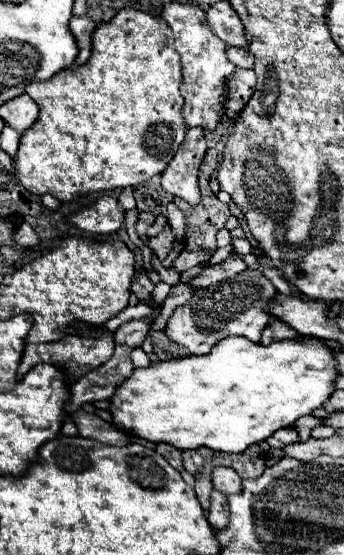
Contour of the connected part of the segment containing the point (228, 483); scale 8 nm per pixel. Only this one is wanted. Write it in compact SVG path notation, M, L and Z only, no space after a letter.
M216 466L216 470L212 470L212 484L222 494L236 494L242 486L242 478L232 468Z

